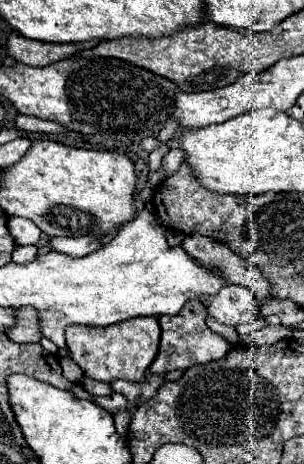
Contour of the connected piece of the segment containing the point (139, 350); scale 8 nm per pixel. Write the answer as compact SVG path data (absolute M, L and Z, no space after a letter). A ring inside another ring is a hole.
M141 316L107 328L71 324L65 328L65 336L67 336L67 348L71 358L81 366L81 370L87 376L101 382L111 382L117 378L137 382L143 380L149 364L157 356L161 326L155 316L145 316L145 318Z

